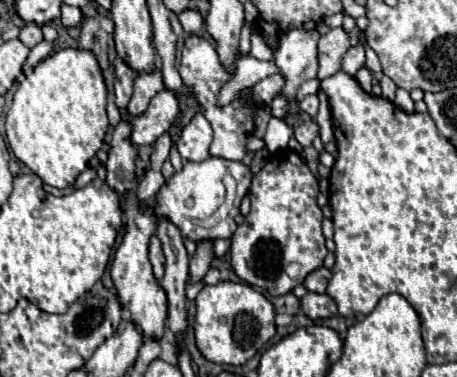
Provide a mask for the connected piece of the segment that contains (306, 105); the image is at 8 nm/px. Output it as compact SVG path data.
M305 96L301 102L299 102L299 108L303 112L307 112L311 118L317 116L317 110L319 110L319 98L317 96Z

